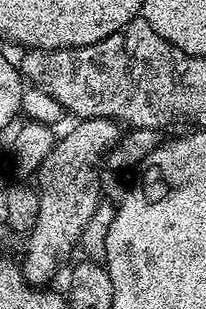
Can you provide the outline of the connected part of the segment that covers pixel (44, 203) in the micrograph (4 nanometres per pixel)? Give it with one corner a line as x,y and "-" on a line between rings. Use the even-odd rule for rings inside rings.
80,119
77,120
75,124
76,126
74,126
64,138
61,136
59,140
57,140
56,145
53,147
50,153
46,155
44,161
38,166
38,172
40,172
40,185
38,184
38,192
40,195
40,198
38,199
38,219
34,223
32,230
26,234
28,250
26,250
24,253
24,261
22,260
24,277
32,285
39,285
41,287
47,286
49,282
51,282
48,280
50,280
51,277
59,271
60,264
62,264
63,261
71,255
72,248
75,250
77,246
79,246
82,231
86,231
86,223
90,223
91,217
94,216
94,211
98,208
98,206
100,206
100,202
102,200
102,194
100,194
100,165
102,169
102,162
105,160
108,150
111,149
112,146
115,145
122,136
121,126
117,125
116,122
111,121
110,119

